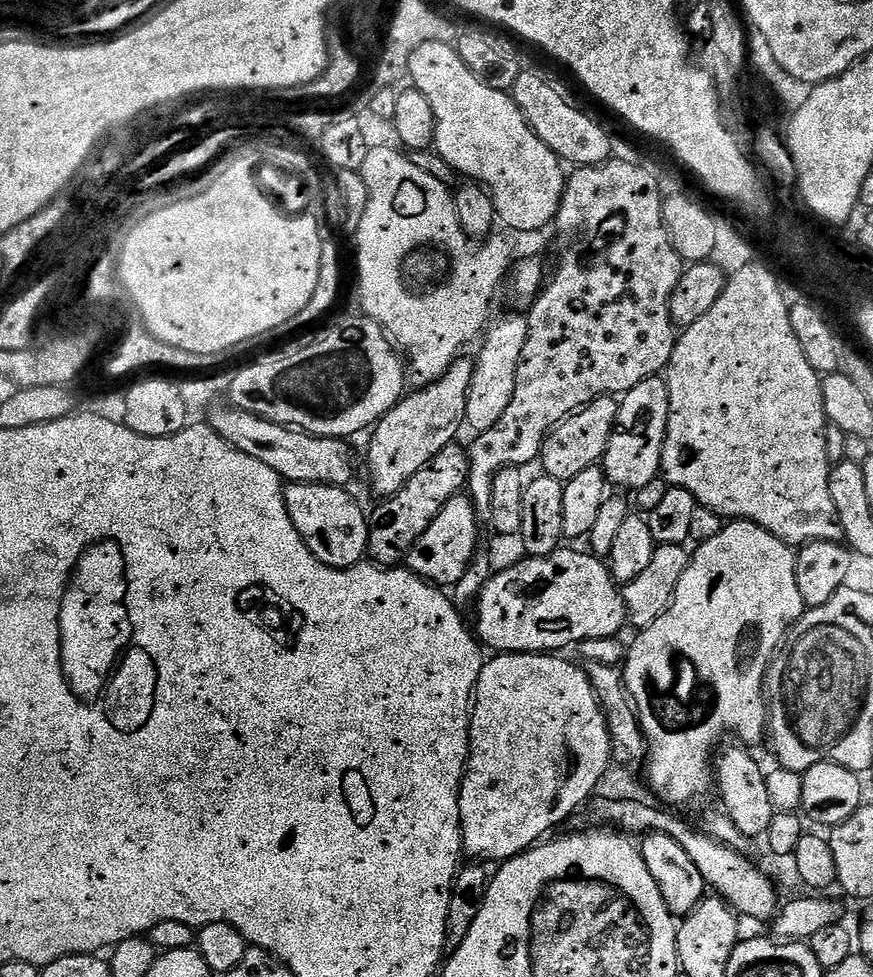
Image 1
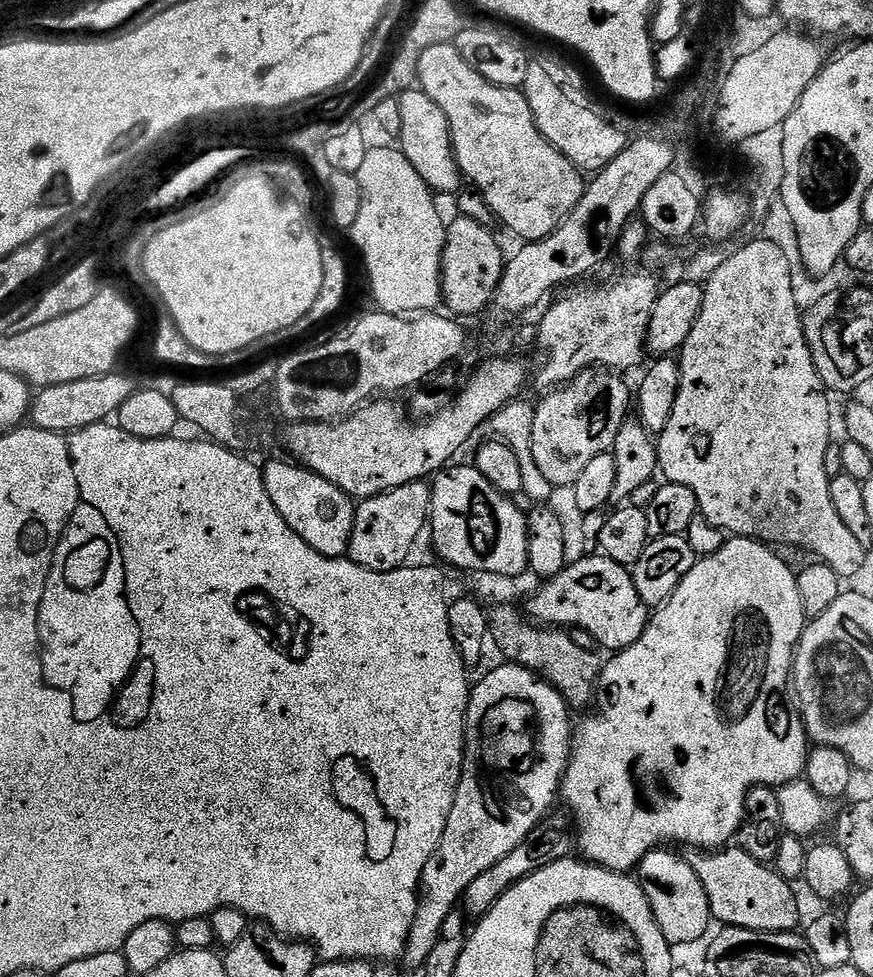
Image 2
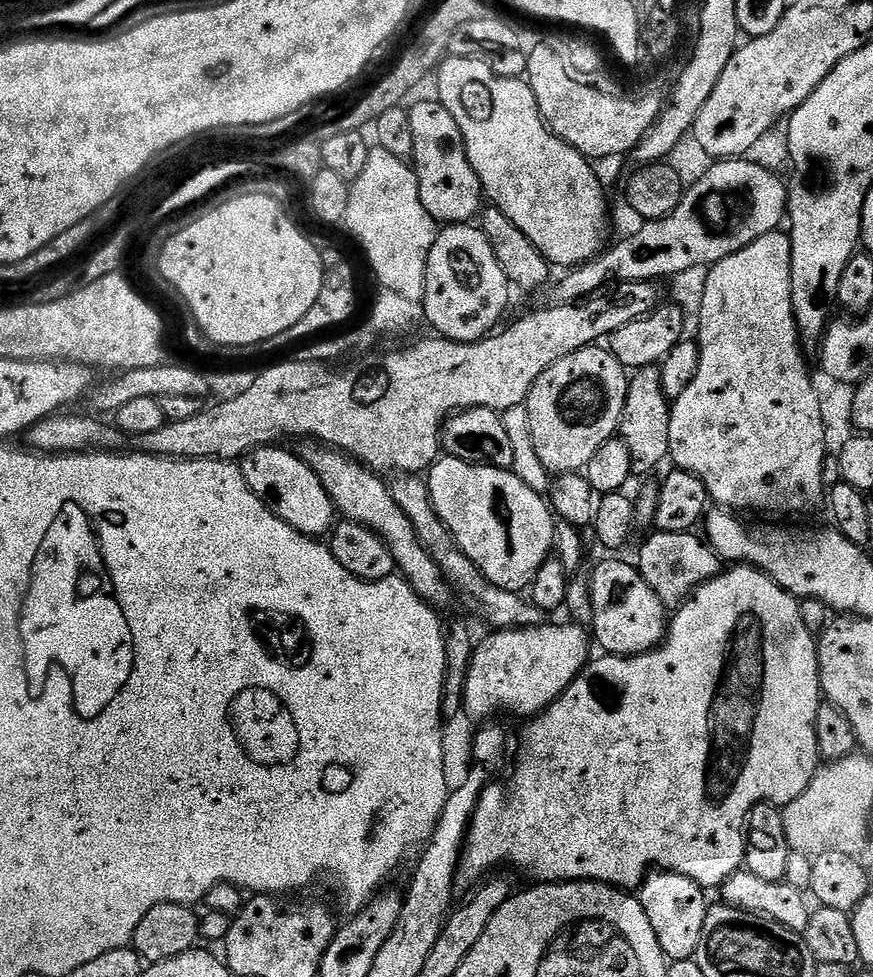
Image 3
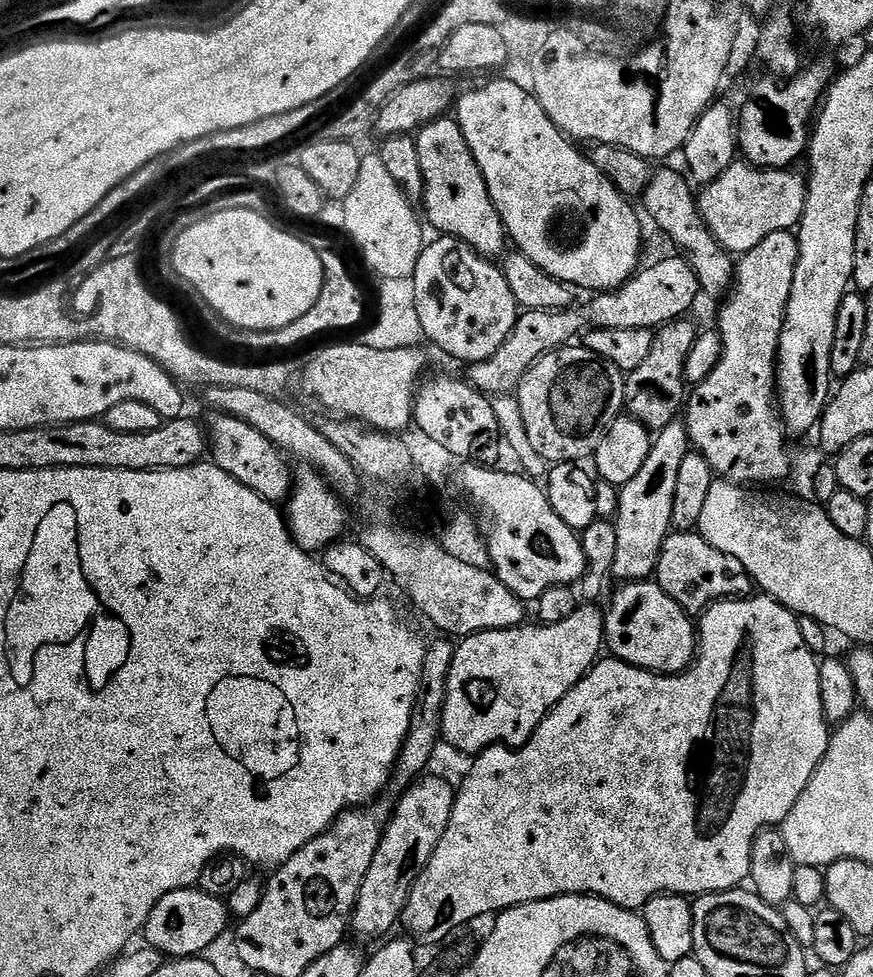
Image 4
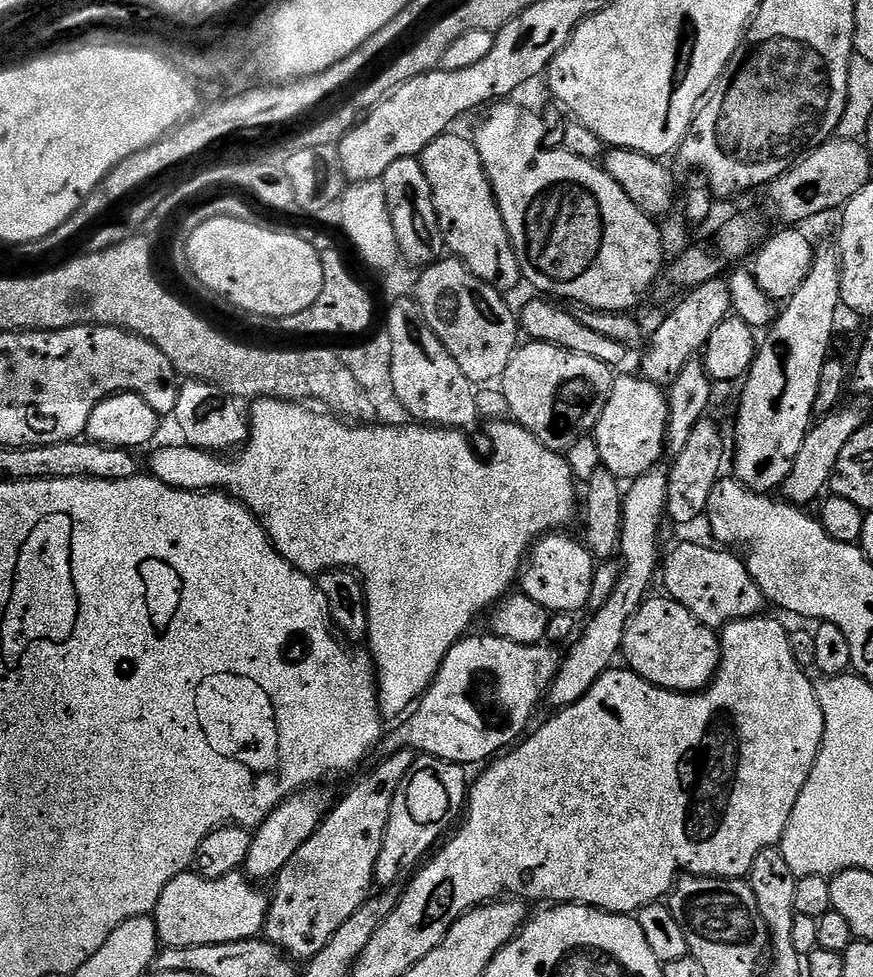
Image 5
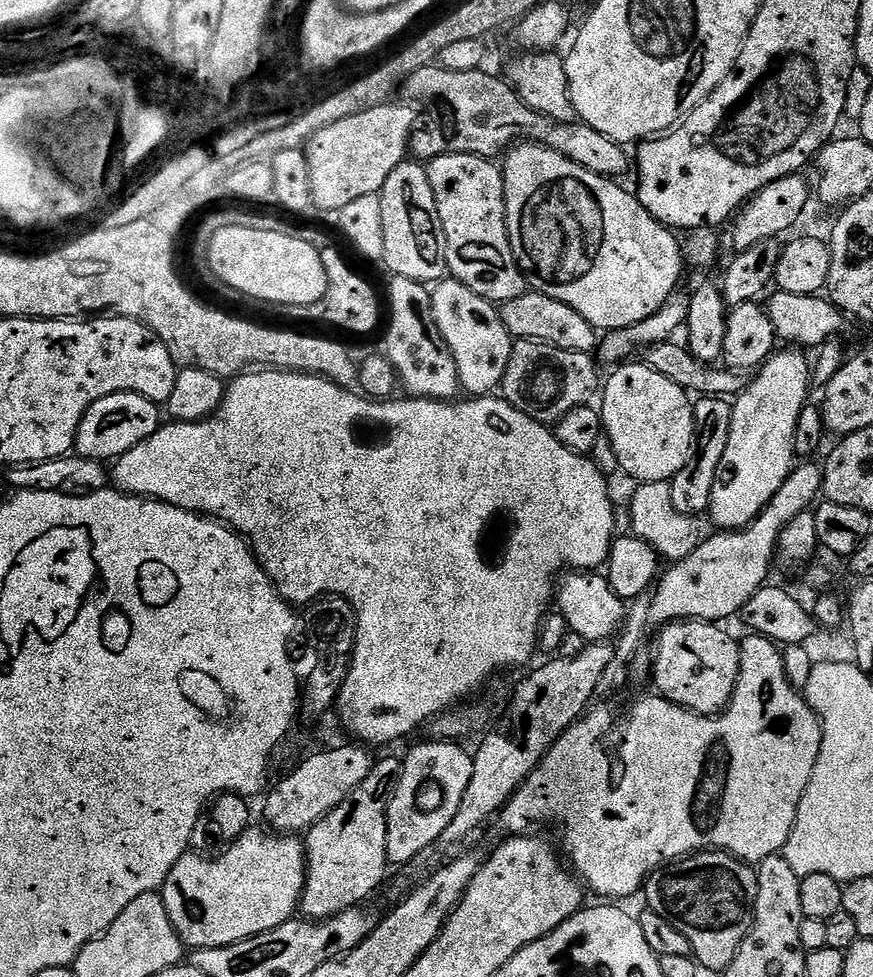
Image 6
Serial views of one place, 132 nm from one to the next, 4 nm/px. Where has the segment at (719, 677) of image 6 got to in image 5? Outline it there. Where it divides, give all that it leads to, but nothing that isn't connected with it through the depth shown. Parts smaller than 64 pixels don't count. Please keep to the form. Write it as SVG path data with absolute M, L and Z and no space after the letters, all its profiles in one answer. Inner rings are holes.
M659 595L645 600L636 617L628 623L622 649L623 663L659 688L671 692L701 691L715 680L720 668L720 636L713 629L702 626L686 606L667 595Z

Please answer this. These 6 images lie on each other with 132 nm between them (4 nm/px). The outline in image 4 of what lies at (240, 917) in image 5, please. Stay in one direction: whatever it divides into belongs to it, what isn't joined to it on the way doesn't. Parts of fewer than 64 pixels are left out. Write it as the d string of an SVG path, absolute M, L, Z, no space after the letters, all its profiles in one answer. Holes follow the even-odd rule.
M199 887L174 890L150 910L150 918L144 924L142 933L147 947L157 948L168 958L196 958L204 952L228 928L230 915L227 903L210 894L201 892Z

